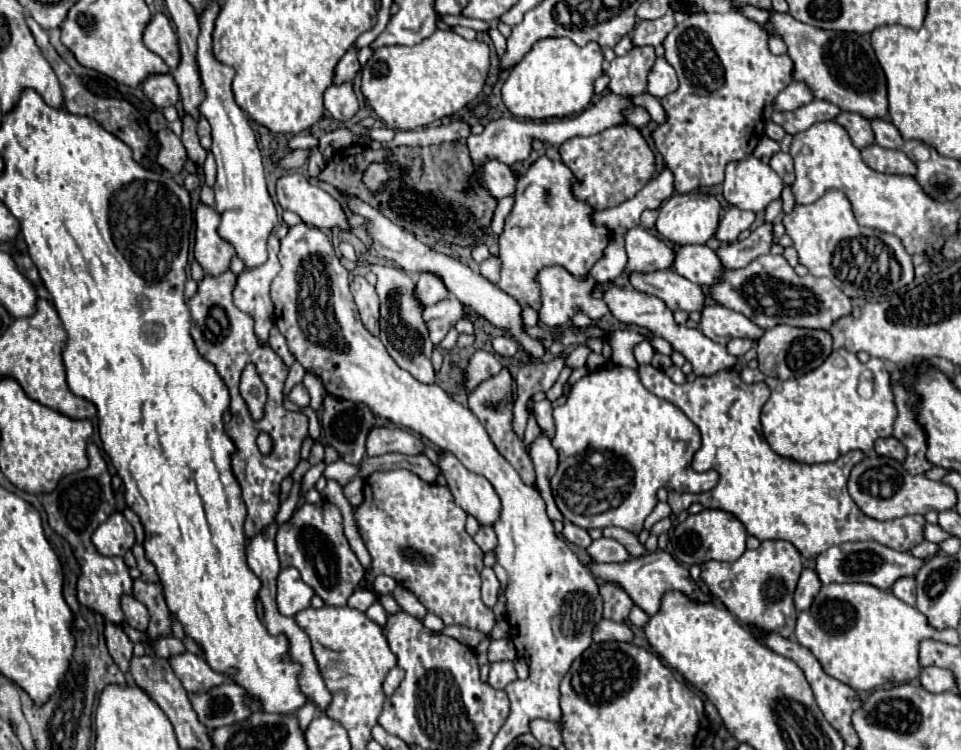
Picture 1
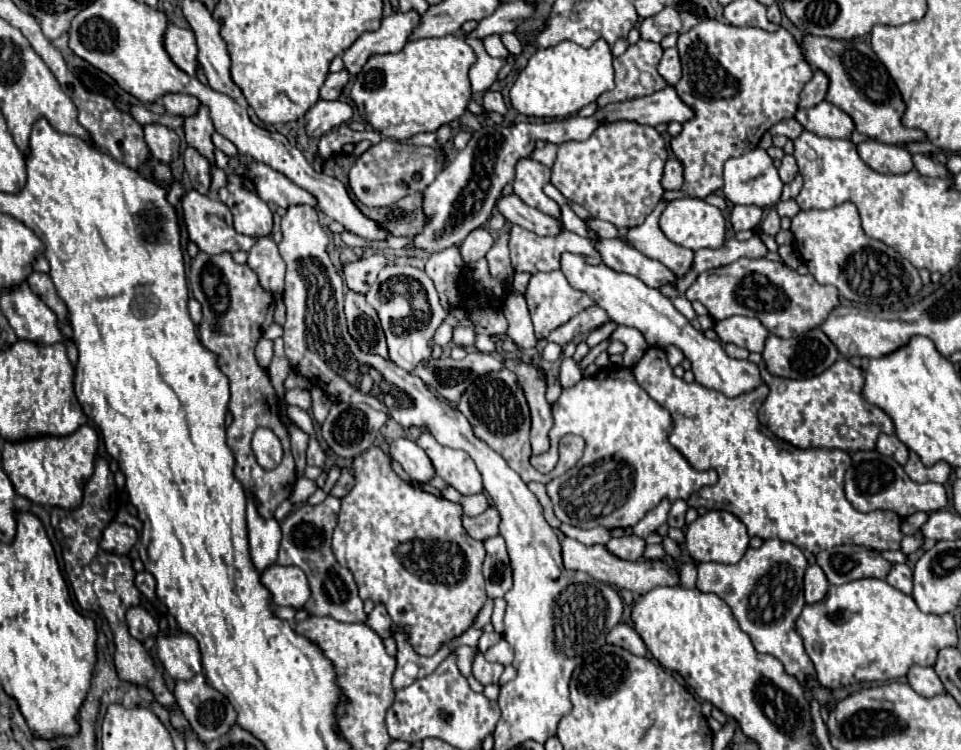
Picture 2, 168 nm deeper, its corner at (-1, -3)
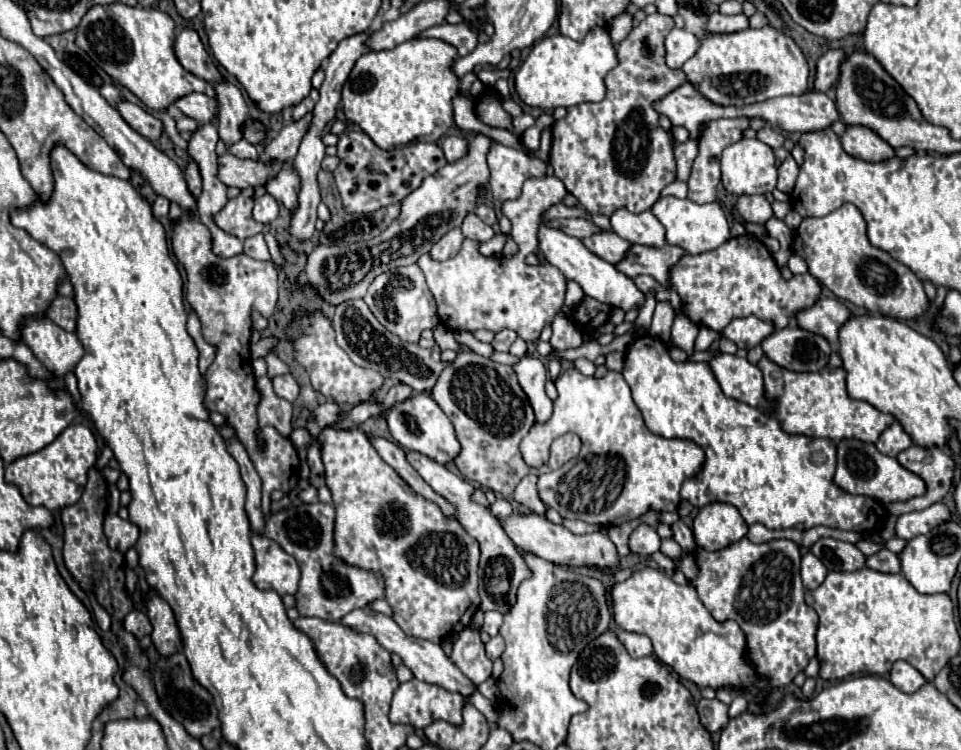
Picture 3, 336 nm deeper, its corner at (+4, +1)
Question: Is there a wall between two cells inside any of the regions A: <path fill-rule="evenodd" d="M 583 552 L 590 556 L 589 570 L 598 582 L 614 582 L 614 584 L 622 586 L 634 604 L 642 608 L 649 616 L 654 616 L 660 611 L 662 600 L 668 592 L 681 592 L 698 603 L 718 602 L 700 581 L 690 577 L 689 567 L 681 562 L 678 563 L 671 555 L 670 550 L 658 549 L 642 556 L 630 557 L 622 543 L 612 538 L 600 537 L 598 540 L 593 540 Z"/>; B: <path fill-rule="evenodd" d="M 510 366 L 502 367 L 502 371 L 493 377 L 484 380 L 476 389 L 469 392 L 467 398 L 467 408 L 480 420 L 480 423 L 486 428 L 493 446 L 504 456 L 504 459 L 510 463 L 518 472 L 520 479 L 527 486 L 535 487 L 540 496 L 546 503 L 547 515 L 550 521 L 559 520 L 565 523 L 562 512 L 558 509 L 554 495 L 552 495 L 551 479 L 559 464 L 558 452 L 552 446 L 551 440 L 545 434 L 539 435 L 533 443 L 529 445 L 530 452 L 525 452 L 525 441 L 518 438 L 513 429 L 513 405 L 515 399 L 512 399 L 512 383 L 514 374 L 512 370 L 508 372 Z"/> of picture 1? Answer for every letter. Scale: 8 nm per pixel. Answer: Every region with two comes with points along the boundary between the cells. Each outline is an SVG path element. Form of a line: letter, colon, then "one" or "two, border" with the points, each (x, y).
A: two, border (630, 557), (619, 562), (590, 563)
B: two, border (529, 453), (534, 469), (535, 486)

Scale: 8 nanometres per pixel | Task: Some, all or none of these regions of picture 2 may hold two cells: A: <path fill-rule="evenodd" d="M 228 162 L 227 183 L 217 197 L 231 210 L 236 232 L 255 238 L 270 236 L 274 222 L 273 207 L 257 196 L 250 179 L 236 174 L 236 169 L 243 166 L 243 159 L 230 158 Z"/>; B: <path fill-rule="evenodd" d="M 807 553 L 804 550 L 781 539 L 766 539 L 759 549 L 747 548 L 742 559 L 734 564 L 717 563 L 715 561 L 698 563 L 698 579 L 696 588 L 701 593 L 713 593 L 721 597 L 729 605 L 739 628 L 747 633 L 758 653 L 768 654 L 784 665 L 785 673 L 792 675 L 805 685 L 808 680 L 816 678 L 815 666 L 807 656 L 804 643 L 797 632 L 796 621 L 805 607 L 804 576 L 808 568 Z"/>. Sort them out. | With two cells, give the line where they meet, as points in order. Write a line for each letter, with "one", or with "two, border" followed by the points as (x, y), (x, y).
A: one
B: one

